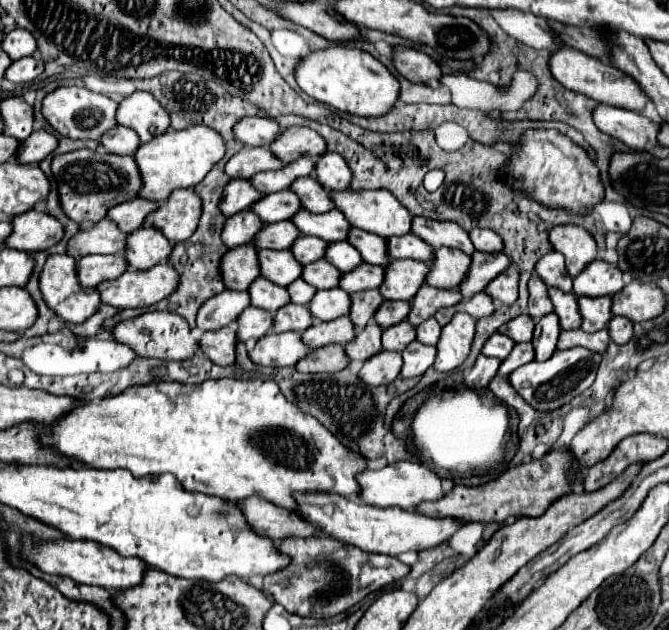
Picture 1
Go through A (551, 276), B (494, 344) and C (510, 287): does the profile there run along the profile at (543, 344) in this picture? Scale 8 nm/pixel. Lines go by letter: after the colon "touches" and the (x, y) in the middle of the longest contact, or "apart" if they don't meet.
A: apart
B: apart
C: apart

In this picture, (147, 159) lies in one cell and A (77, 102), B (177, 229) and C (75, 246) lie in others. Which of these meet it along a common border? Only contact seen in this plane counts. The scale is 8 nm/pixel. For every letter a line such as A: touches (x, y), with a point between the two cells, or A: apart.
A: apart
B: touches (174, 192)
C: apart

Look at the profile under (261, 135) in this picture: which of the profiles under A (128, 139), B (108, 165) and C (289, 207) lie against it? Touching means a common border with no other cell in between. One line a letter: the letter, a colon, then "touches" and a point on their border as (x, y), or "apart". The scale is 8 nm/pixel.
A: apart
B: apart
C: apart

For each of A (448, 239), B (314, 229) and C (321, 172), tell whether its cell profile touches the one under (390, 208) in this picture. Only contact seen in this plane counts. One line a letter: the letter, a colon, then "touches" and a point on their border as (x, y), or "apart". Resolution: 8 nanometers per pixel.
A: touches (411, 224)
B: touches (344, 215)
C: touches (340, 190)

